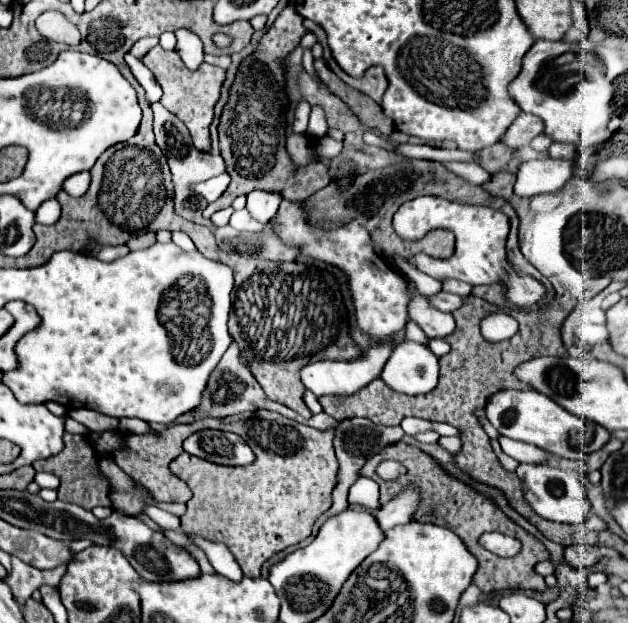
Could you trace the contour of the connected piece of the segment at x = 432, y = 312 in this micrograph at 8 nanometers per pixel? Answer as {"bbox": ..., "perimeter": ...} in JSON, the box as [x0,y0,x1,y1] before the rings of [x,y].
{"bbox":[385,257,455,339],"perimeter":[[[385,257],[389,267],[393,267],[393,271],[397,271],[397,275],[401,275],[407,283],[409,283],[409,319],[413,323],[417,323],[425,335],[429,339],[443,339],[447,335],[451,335],[455,331],[455,321],[451,317],[451,313],[441,313],[437,311],[427,299],[425,295],[421,295],[415,287],[415,283],[397,267],[397,263],[393,261],[393,257]]]}

